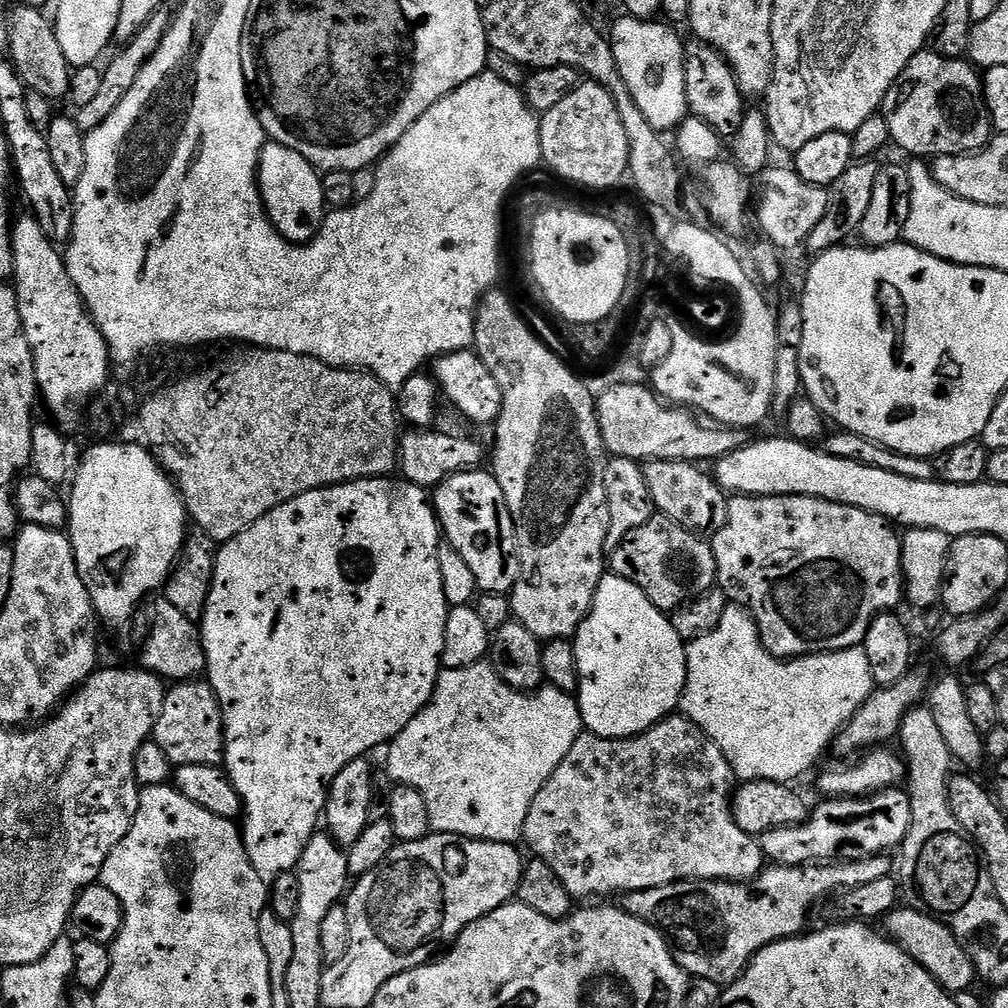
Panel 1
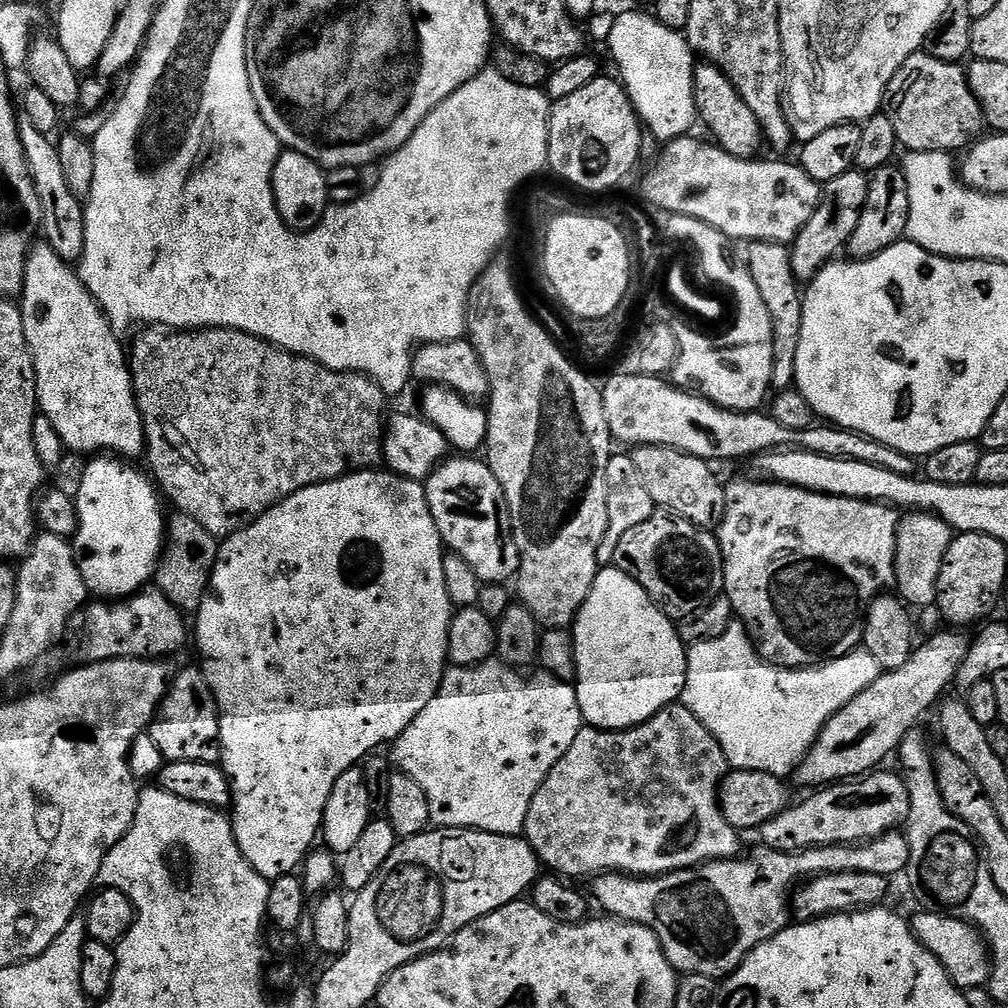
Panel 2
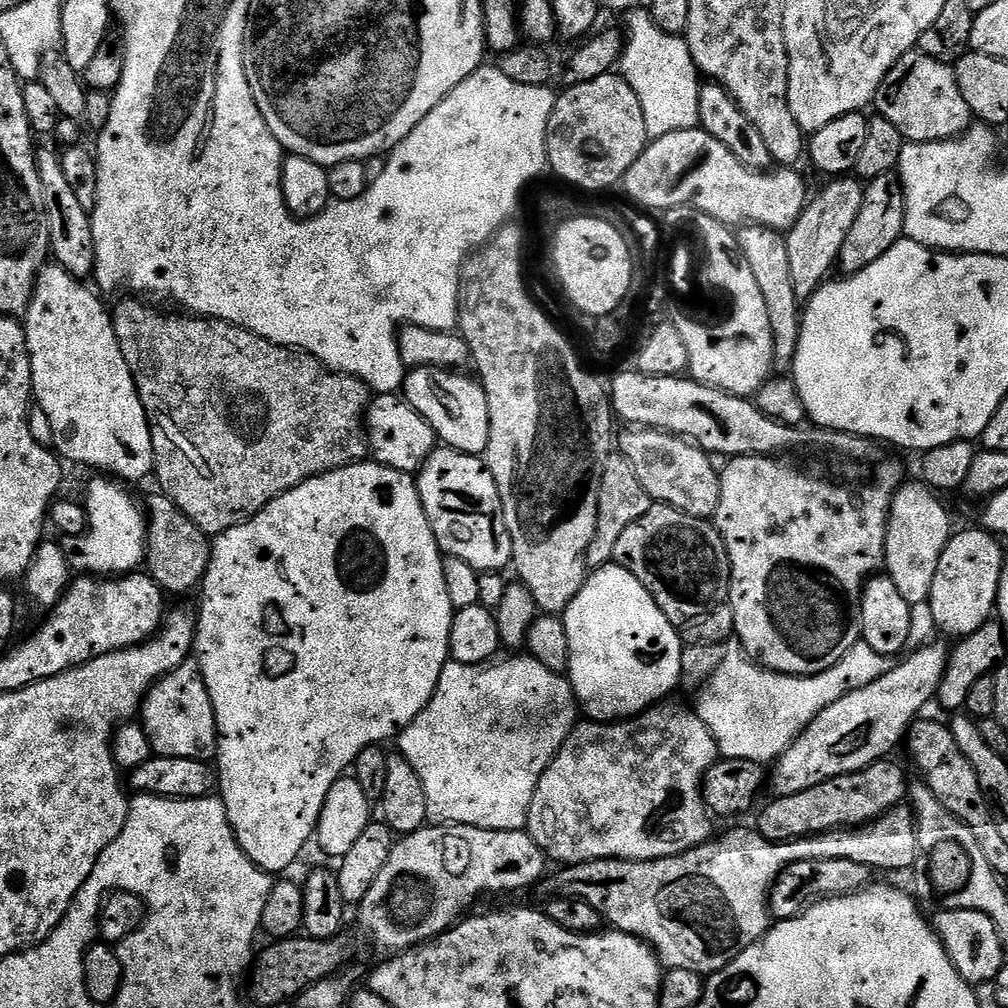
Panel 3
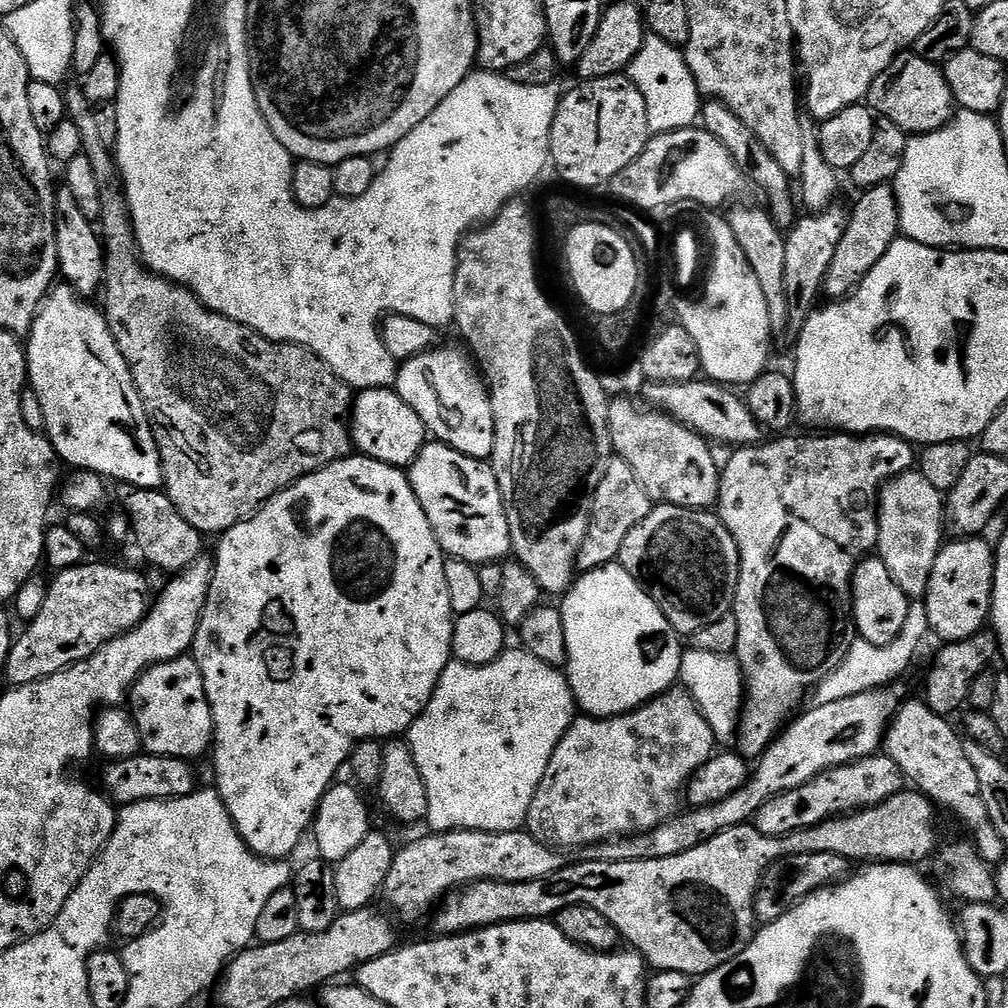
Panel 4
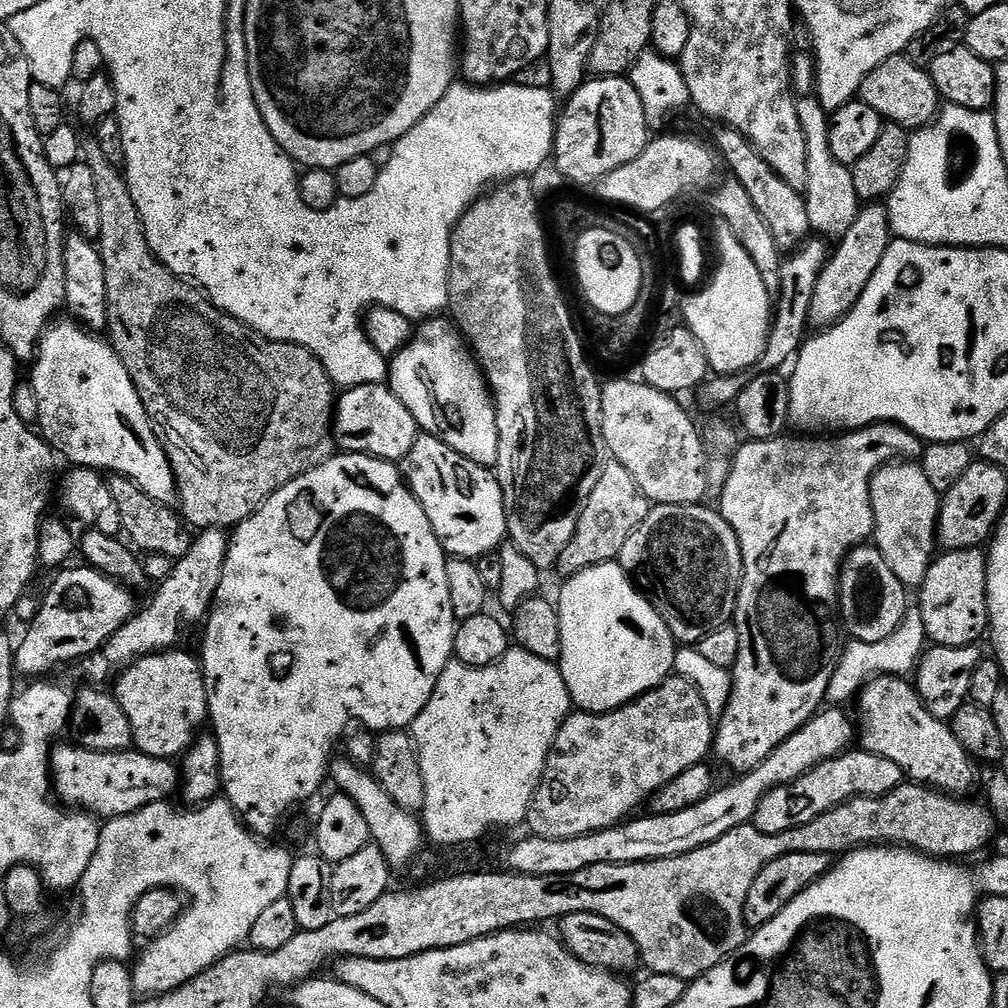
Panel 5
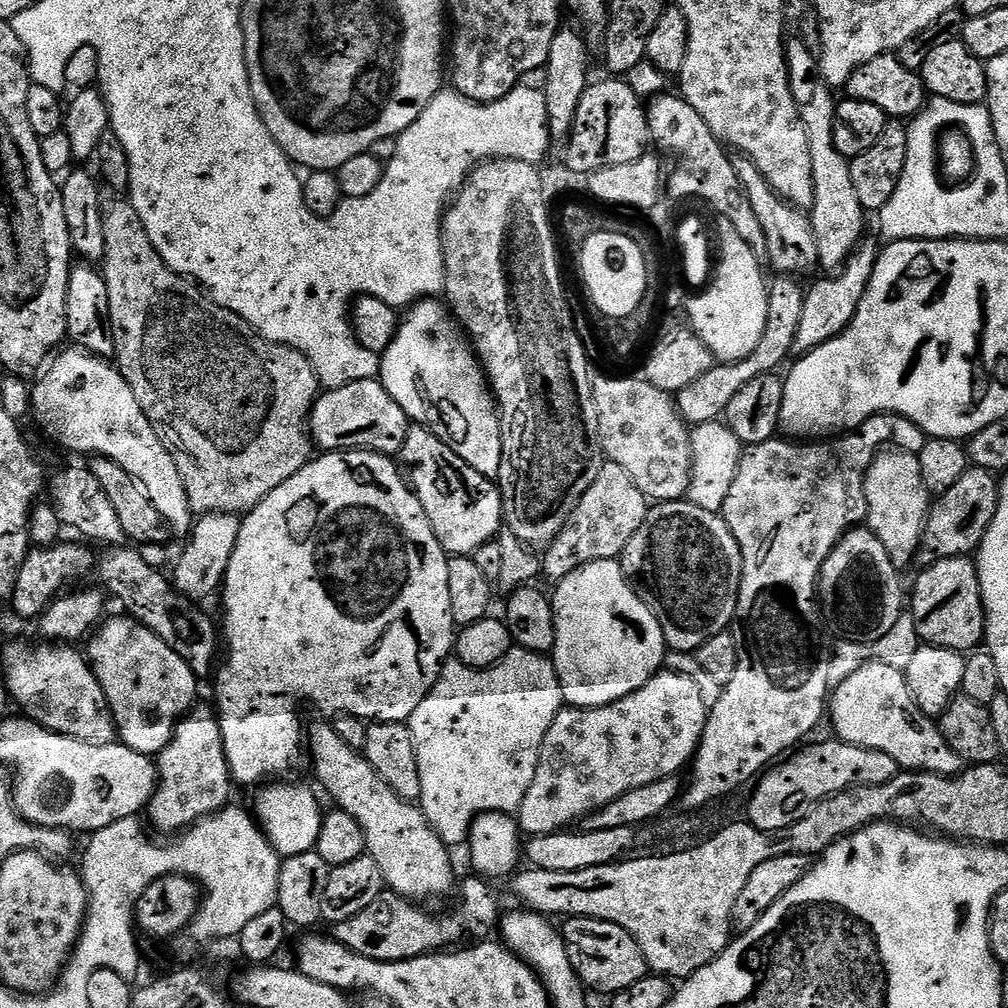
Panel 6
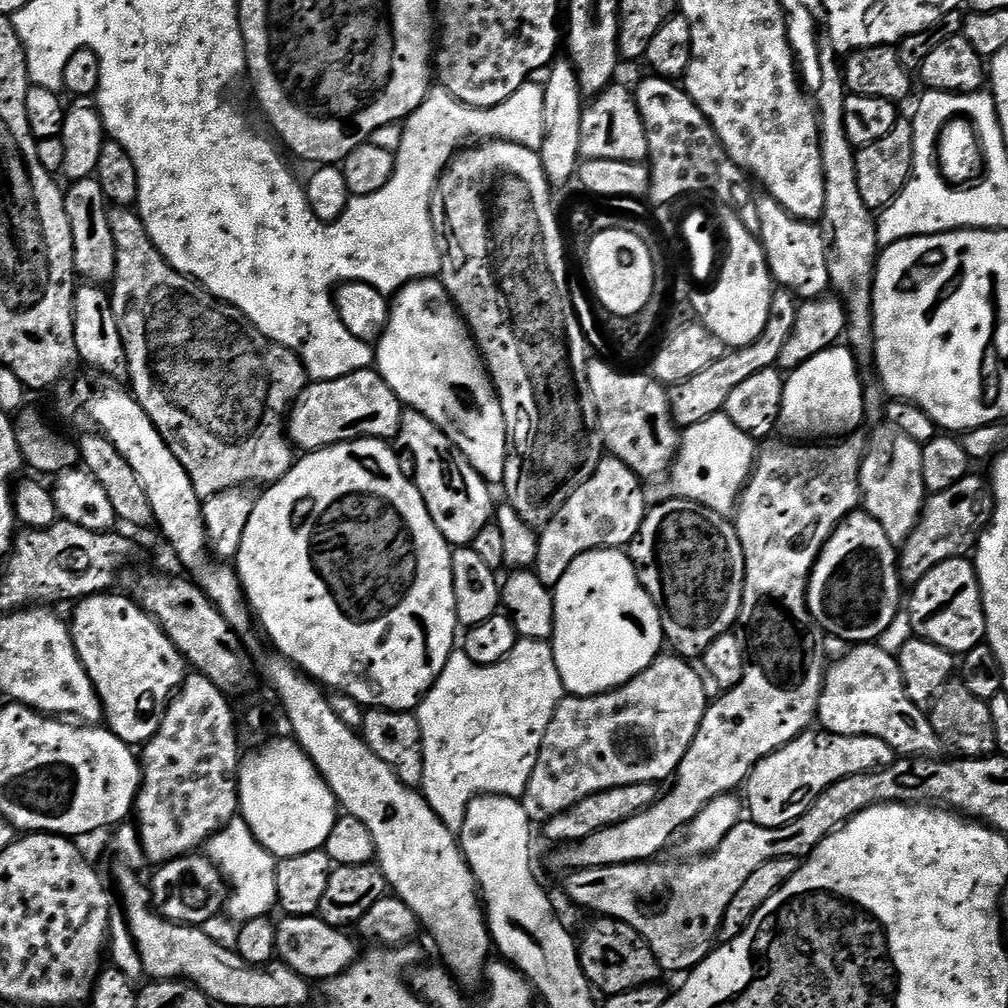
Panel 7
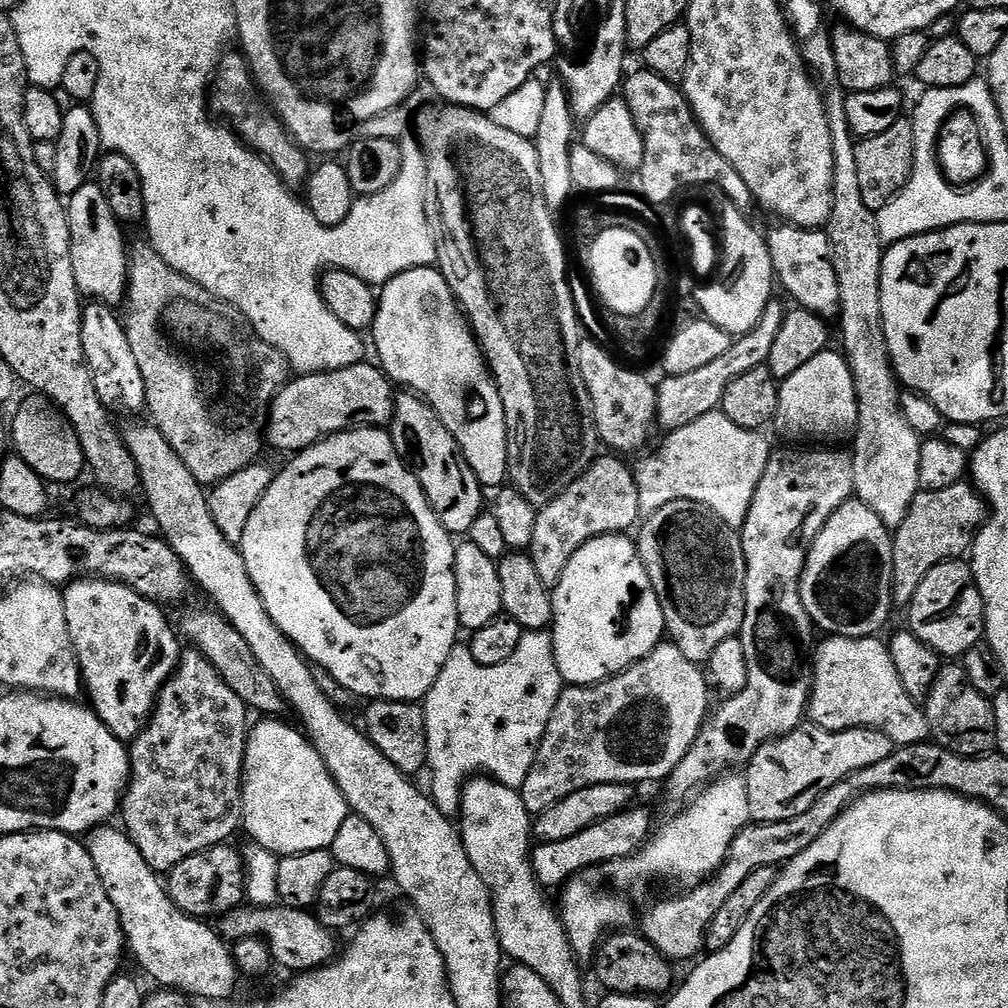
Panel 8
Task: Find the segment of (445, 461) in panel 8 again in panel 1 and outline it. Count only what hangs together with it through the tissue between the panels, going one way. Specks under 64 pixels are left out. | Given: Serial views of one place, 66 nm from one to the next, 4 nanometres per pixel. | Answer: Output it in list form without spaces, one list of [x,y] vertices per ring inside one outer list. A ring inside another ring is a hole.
[[[469,470],[448,476],[434,489],[434,507],[436,519],[439,520],[447,543],[451,544],[462,558],[466,558],[466,566],[474,570],[476,587],[481,593],[511,593],[520,577],[520,555],[510,543],[515,541],[516,527],[510,518],[510,510],[506,506],[506,498],[502,494],[502,486],[498,486],[495,476],[488,470]]]

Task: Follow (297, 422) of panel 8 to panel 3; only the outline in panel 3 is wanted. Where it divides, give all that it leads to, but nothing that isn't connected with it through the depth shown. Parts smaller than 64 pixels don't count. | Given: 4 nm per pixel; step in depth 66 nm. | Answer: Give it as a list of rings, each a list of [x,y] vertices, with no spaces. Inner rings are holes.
[[[396,394],[377,395],[369,403],[366,431],[371,459],[399,472],[419,473],[420,467],[427,462],[429,454],[438,447],[436,432],[428,425],[426,418],[422,418],[422,414],[418,414],[411,404]]]

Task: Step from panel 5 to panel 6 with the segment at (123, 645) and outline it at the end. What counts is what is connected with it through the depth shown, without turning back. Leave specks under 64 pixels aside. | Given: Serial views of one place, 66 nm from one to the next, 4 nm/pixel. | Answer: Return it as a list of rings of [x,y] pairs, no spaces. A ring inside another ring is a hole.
[[[206,512],[193,523],[192,531],[187,537],[188,545],[176,564],[174,583],[176,590],[188,596],[193,602],[204,602],[207,596],[221,591],[224,571],[230,566],[234,546],[238,542],[241,517],[230,512]]]

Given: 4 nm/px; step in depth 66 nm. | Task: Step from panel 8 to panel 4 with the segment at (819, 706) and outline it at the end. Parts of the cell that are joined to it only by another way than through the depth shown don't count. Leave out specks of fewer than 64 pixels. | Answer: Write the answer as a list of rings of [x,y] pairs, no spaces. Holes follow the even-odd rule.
[[[905,699],[884,735],[882,752],[898,762],[905,781],[915,791],[923,792],[937,809],[953,812],[972,831],[978,854],[989,866],[999,866],[1005,863],[1006,845],[998,838],[994,822],[990,822],[990,814],[982,803],[982,790],[978,790],[978,774],[974,774],[961,733],[952,729],[952,723],[951,719],[934,714],[923,699]]]

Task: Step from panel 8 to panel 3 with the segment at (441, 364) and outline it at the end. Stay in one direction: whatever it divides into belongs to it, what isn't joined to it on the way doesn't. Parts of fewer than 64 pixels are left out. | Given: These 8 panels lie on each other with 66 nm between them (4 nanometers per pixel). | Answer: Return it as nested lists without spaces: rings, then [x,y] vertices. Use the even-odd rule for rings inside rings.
[[[414,368],[407,373],[402,396],[413,410],[422,414],[447,447],[471,456],[487,453],[490,438],[490,414],[484,389],[468,374],[443,368]]]

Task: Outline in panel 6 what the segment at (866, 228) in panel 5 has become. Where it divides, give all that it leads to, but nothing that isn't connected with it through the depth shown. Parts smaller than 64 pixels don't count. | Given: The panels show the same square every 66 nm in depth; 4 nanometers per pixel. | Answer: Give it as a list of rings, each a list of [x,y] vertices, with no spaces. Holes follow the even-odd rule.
[[[869,238],[861,239],[850,258],[844,263],[843,268],[835,274],[825,275],[825,280],[817,282],[813,288],[809,287],[804,293],[802,302],[802,319],[798,325],[798,334],[794,337],[793,353],[797,357],[813,352],[818,346],[830,342],[836,336],[841,336],[850,326],[858,306],[862,302],[862,294],[866,294],[866,286],[874,274],[876,260],[881,254],[881,249]]]

